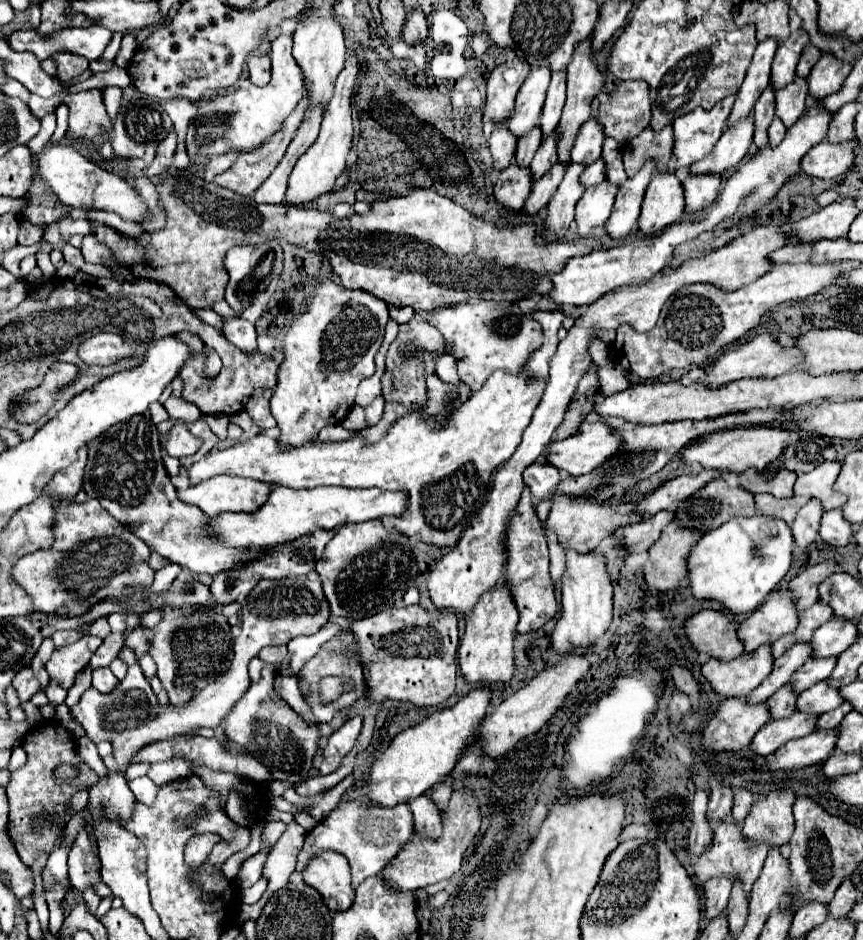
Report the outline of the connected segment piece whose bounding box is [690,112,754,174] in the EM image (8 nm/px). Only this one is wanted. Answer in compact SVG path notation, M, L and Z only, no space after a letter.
M750 112L742 122L726 128L716 146L710 150L706 158L690 166L692 174L714 174L734 168L748 152L754 138L754 114Z

